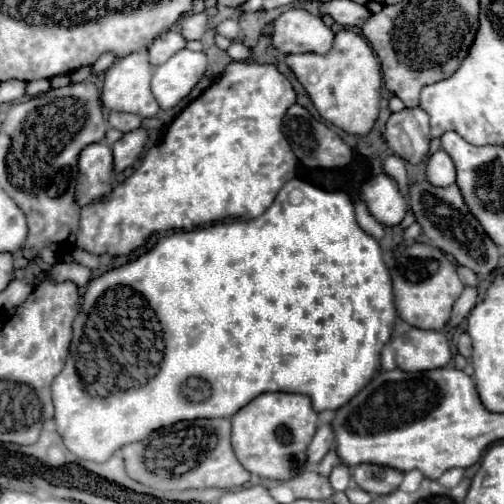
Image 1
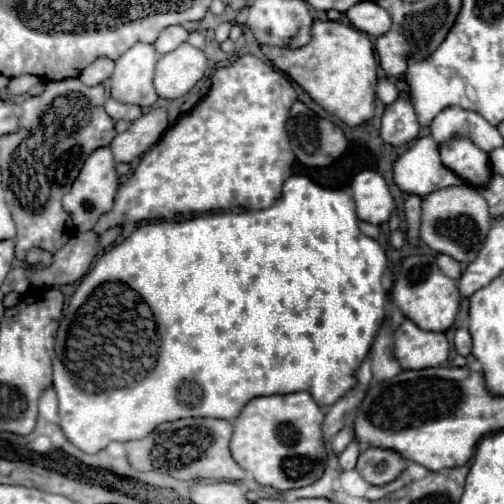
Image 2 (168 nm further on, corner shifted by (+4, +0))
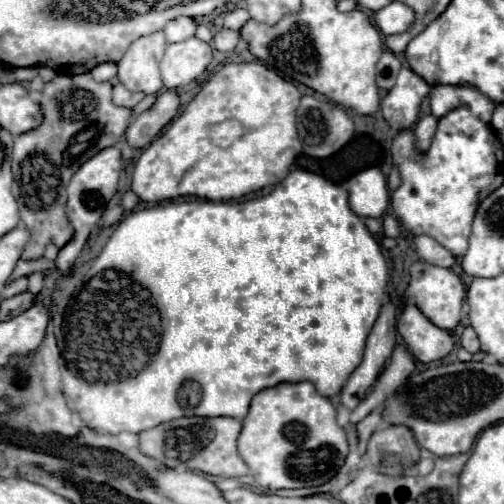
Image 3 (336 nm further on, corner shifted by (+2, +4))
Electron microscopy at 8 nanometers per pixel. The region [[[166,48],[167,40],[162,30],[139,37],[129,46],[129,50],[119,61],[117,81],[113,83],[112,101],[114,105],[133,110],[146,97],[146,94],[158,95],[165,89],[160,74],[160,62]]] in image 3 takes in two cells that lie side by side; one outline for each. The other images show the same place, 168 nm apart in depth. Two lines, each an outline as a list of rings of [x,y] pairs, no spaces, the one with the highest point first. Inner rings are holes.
[[[162,30],[139,37],[118,64],[117,81],[129,91],[157,94],[164,90],[160,74],[160,62],[167,40]]]
[[[118,81],[113,83],[112,101],[114,105],[133,110],[144,97],[146,97],[146,93],[129,91]]]

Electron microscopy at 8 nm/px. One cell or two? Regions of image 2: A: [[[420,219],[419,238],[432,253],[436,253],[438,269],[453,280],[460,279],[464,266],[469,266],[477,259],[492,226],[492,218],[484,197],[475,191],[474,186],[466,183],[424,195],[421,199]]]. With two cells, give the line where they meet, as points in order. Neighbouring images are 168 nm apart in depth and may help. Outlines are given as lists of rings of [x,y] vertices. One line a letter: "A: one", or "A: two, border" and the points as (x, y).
A: two, border (436, 254), (448, 254), (463, 266)

